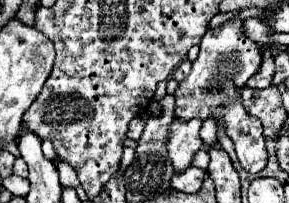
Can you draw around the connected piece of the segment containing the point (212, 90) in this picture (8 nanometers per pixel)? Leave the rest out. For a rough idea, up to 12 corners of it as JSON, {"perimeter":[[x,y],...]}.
{"perimeter":[[244,20],[204,34],[176,118],[214,118],[246,172],[268,162],[240,88],[262,66]]}

